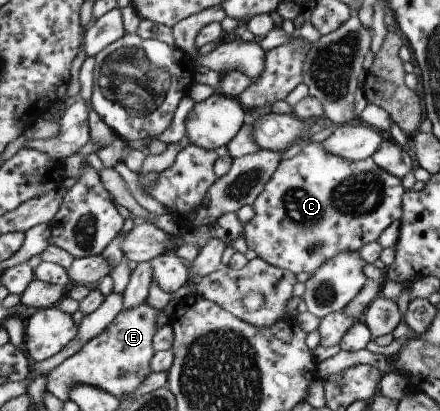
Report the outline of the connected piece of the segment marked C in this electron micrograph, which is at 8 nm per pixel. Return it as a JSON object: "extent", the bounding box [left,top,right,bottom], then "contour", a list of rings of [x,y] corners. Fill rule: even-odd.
{"extent":[212,142,404,274],"contour":[[[310,142],[310,144],[305,146],[298,155],[281,161],[279,168],[277,168],[275,174],[273,174],[273,178],[267,182],[263,192],[255,201],[253,206],[255,214],[250,221],[242,225],[234,212],[226,212],[225,214],[221,214],[221,218],[212,226],[213,237],[217,238],[217,240],[226,242],[228,245],[231,245],[233,240],[243,233],[242,235],[246,241],[246,248],[253,250],[259,258],[269,262],[269,264],[285,270],[290,270],[295,274],[299,274],[299,272],[313,272],[313,270],[317,269],[323,261],[337,256],[339,253],[358,251],[364,244],[377,240],[379,234],[381,234],[381,232],[383,232],[383,230],[385,230],[385,228],[387,228],[387,226],[389,226],[393,220],[400,218],[402,213],[403,193],[404,190],[401,187],[400,178],[391,176],[391,174],[385,172],[382,168],[379,168],[375,162],[371,160],[371,157],[367,157],[366,159],[361,159],[358,161],[348,161],[347,159],[342,159],[341,157],[327,153],[323,150],[321,143]]]}

